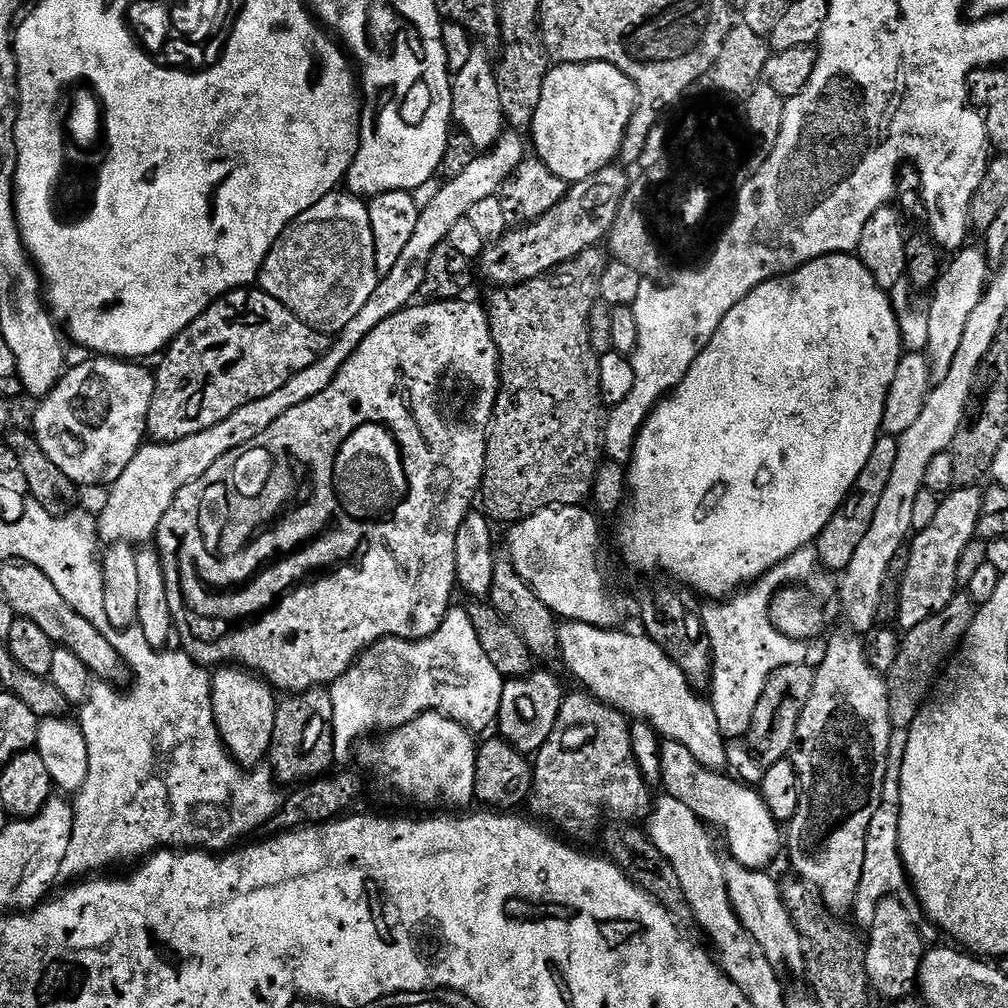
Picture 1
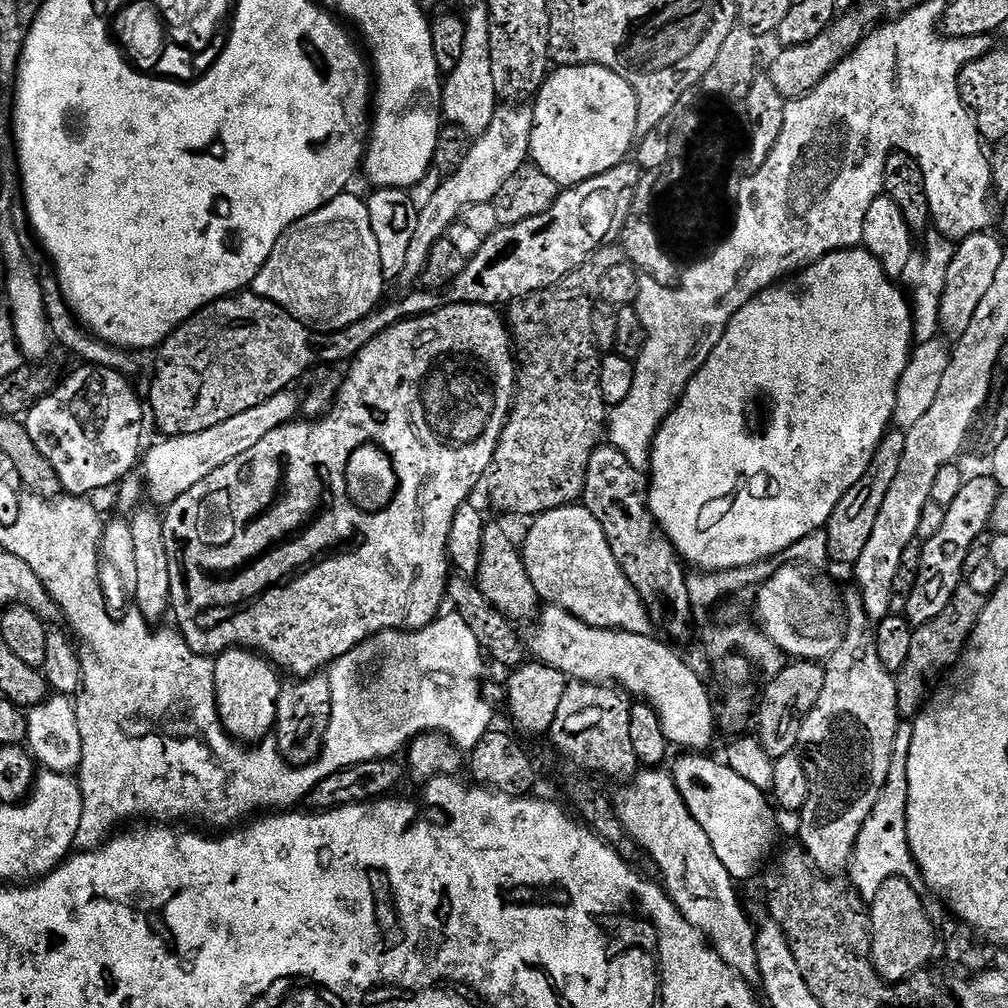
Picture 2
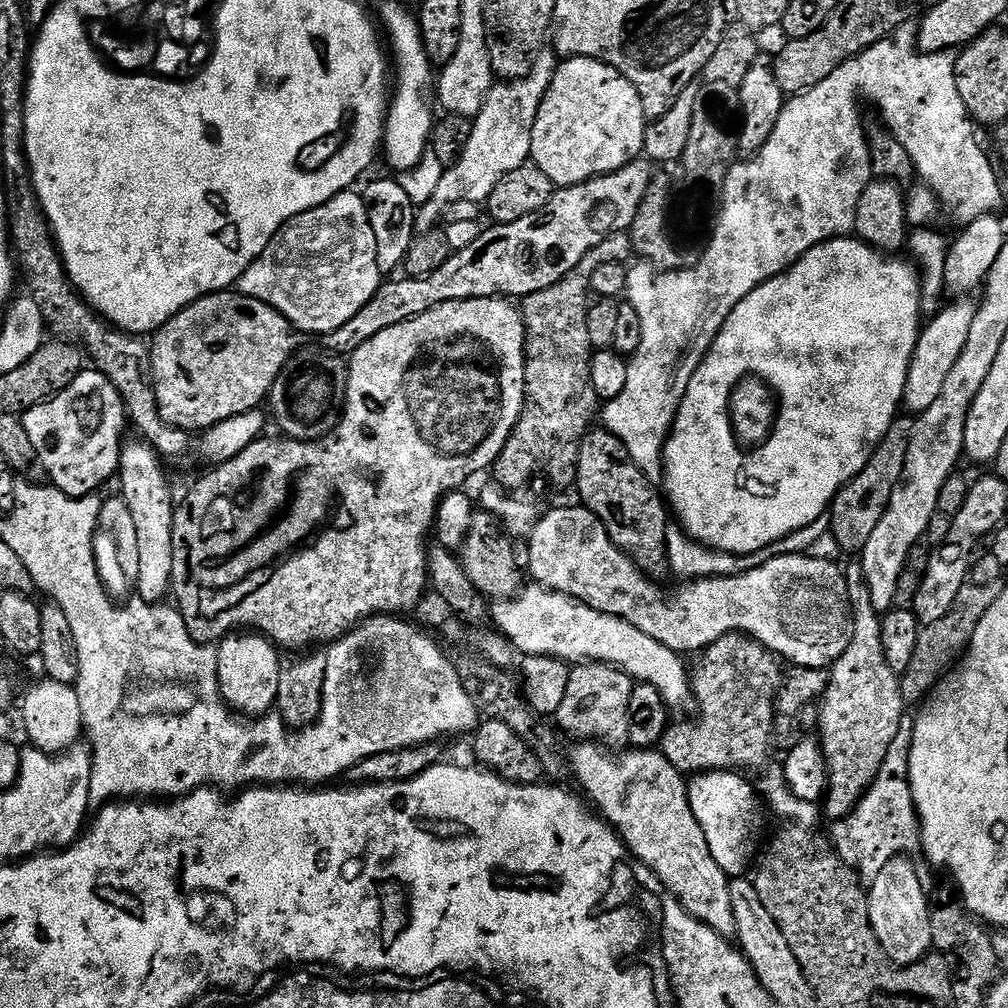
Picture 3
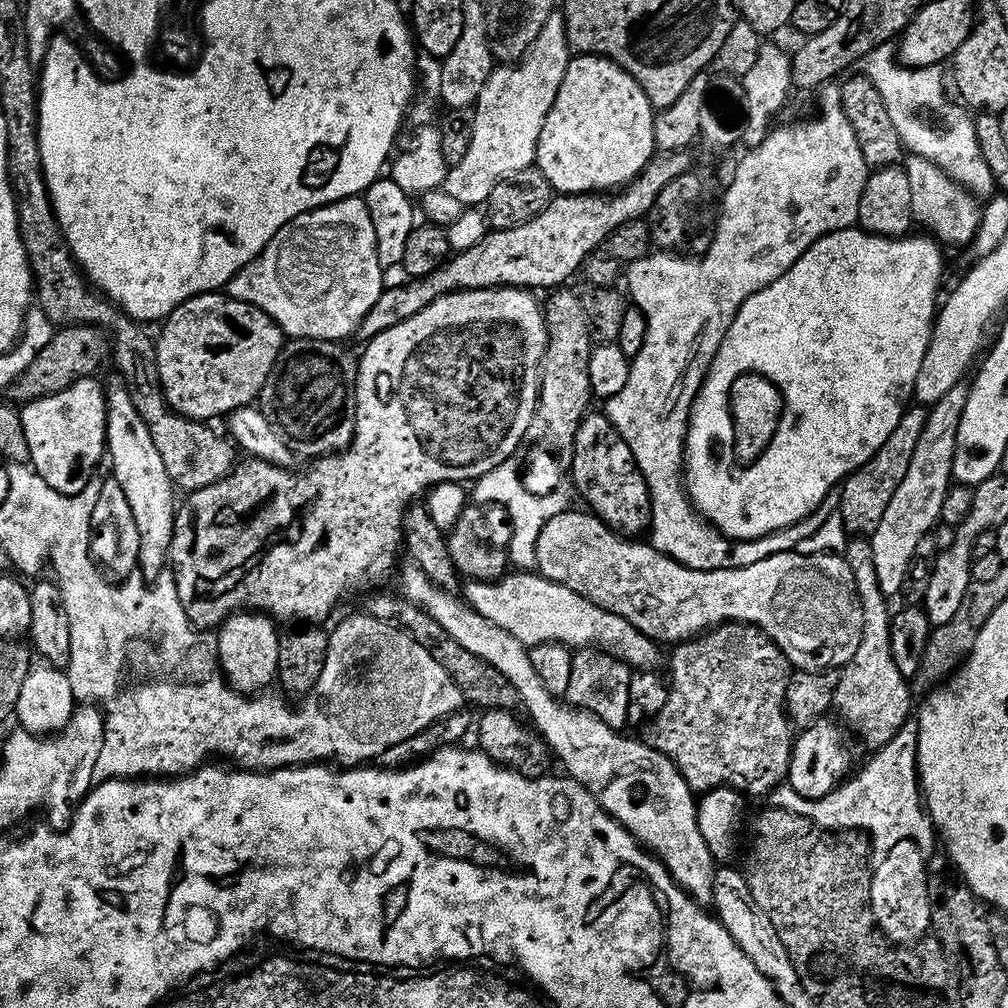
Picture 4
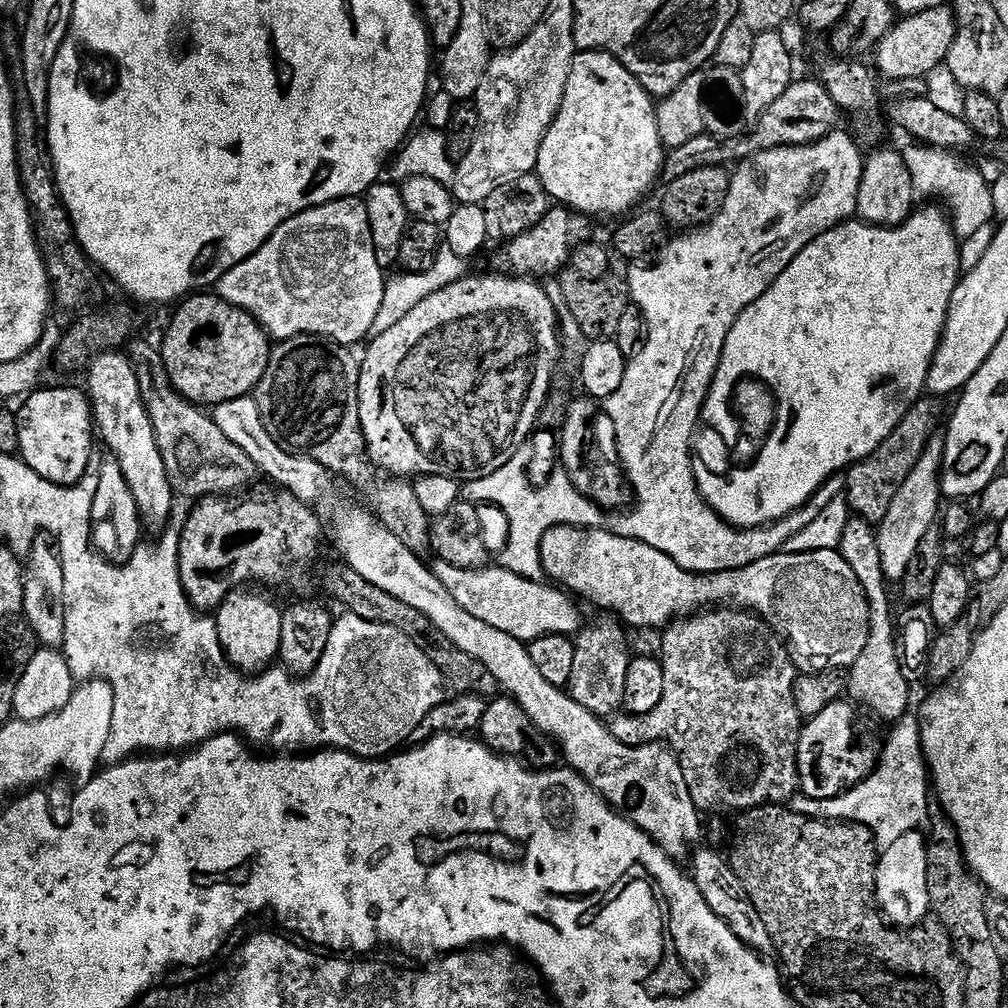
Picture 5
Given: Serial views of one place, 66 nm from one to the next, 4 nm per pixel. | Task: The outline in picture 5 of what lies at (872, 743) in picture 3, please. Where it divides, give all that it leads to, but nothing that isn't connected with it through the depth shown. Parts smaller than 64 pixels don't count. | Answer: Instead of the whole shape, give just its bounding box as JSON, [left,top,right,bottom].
[839,518,910,722]

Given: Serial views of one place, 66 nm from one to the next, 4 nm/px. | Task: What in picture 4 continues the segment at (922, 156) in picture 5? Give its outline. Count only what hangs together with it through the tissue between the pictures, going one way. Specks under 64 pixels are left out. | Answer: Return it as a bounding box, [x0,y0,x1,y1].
[904,155,983,247]

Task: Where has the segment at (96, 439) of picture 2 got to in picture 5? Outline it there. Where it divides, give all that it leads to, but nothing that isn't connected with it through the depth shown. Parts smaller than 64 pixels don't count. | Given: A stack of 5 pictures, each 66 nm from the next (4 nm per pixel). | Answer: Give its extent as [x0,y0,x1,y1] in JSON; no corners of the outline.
[16,388,94,485]

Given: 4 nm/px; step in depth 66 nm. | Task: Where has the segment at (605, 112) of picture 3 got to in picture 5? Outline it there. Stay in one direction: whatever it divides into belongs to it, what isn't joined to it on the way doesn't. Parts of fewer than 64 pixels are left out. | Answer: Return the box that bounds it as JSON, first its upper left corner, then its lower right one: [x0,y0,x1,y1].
[535,51,666,218]

